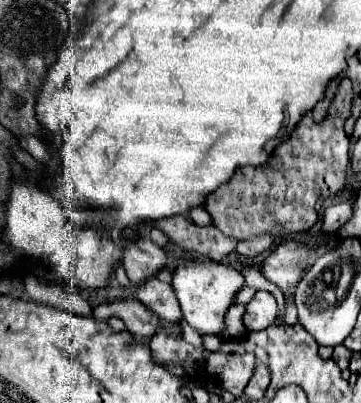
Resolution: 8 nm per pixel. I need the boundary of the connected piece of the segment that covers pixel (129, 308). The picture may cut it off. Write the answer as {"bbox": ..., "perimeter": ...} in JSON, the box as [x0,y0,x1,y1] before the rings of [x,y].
{"bbox":[91,300,159,342],"perimeter":[[[115,300],[111,304],[99,304],[91,314],[99,322],[107,322],[113,316],[121,318],[125,328],[135,332],[141,342],[149,342],[149,338],[155,334],[155,326],[159,326],[159,318],[137,300]]]}

